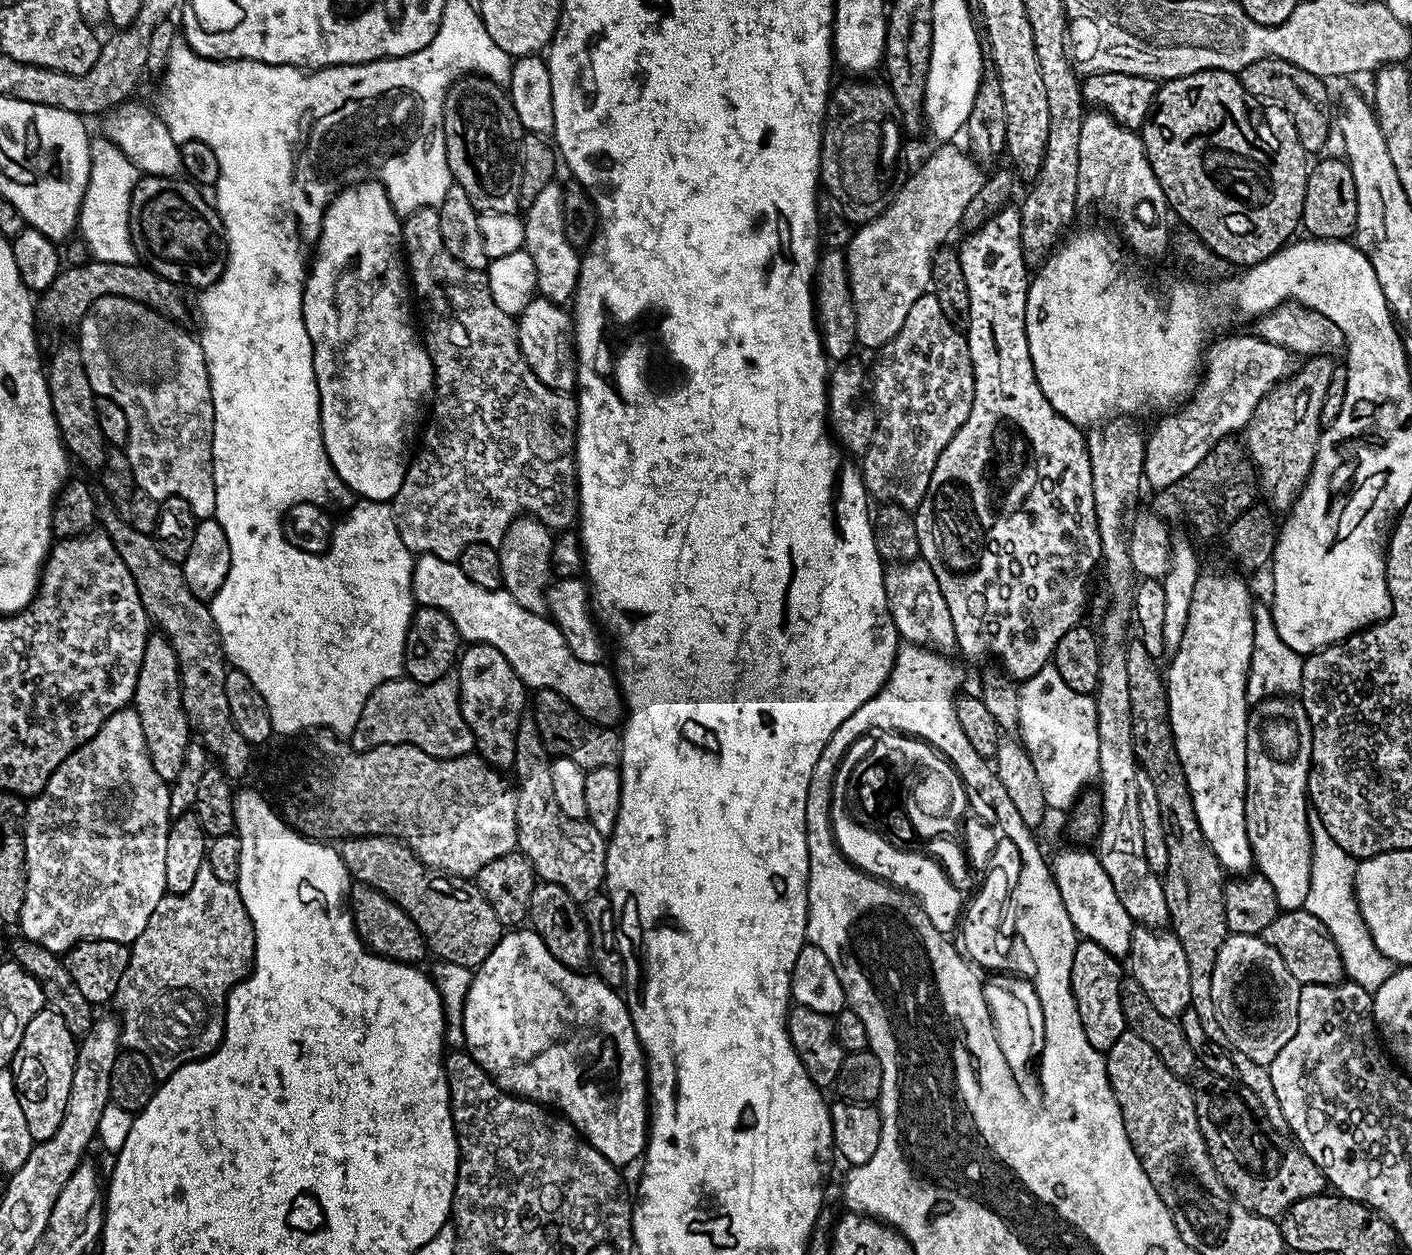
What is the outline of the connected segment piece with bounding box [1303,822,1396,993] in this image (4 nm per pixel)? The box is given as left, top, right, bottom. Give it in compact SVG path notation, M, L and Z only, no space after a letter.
M1318 822L1311 825L1312 856L1310 890L1306 892L1306 902L1303 911L1318 918L1324 931L1332 937L1340 951L1343 968L1347 979L1356 985L1362 986L1367 992L1376 992L1382 983L1386 982L1396 966L1374 946L1370 932L1365 926L1357 908L1355 897L1356 865L1355 857L1342 849L1330 838L1325 828Z

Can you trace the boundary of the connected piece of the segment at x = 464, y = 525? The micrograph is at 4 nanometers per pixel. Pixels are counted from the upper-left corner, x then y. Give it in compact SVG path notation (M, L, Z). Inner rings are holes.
M419 208L417 212L412 212L408 216L403 217L402 220L402 247L406 257L406 271L410 277L410 288L414 293L415 303L418 305L418 320L422 325L422 339L425 348L428 350L428 357L432 360L432 369L434 370L434 378L436 383L434 385L434 399L432 404L432 425L428 429L425 427L422 432L422 440L424 436L424 449L420 453L417 451L411 457L408 465L408 472L404 475L402 486L398 490L398 494L391 500L393 516L397 522L397 528L401 532L401 538L405 542L409 551L413 554L423 554L426 556L437 556L443 560L450 560L453 562L459 561L462 550L466 550L466 546L471 544L491 544L499 546L502 538L506 534L506 530L515 522L518 516L525 514L534 516L536 519L542 521L546 527L553 530L568 530L577 523L578 513L580 510L580 488L576 484L576 401L571 395L555 392L552 388L547 388L545 384L534 374L534 370L530 370L530 366L526 366L526 358L522 358L522 350L518 346L518 338L516 337L516 320L508 316L502 310L498 310L498 306L494 303L494 298L490 295L490 286L488 285L488 277L484 272L478 270L470 270L466 266L462 266L462 262L458 262L450 254L450 250L446 250L446 246L442 242L442 229L438 227L438 211L436 208Z

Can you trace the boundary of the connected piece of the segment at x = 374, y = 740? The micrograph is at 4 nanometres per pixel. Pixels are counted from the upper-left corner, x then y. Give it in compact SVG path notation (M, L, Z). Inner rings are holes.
M449 674L428 685L419 684L409 678L382 682L382 686L378 686L378 690L370 694L370 698L363 700L359 708L360 717L357 720L355 717L350 728L350 743L358 752L383 744L409 744L418 746L418 750L438 756L441 760L450 760L454 756L469 755L476 747L470 726L466 726L466 718L462 718L459 675Z

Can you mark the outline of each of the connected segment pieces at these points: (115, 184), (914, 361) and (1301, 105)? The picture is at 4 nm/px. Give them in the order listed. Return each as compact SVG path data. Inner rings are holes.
M103 134L93 135L90 140L90 182L86 186L84 201L80 207L81 221L78 225L79 235L84 235L88 243L91 259L102 262L118 262L119 264L135 264L138 257L135 248L132 247L132 231L130 230L130 202L134 194L134 186L142 178L142 174L118 150L114 142L110 142ZM104 220L120 220L120 240L112 240L108 244L108 224Z
M925 294L918 298L918 302L914 302L914 306L910 306L910 314L906 314L902 330L898 330L890 342L883 344L875 356L872 376L870 372L870 400L877 418L873 440L862 455L864 487L873 501L915 510L919 508L922 498L926 498L926 490L942 450L946 450L954 434L958 434L962 422L970 418L974 402L974 370L968 353L968 341L961 329L951 324L946 314L942 314L938 298L934 294Z
M1274 57L1262 58L1252 62L1238 73L1244 89L1251 95L1265 102L1271 102L1282 110L1294 122L1294 130L1298 130L1298 142L1309 154L1320 152L1328 144L1328 135L1334 132L1334 104L1328 101L1328 84L1319 76L1292 65L1288 61Z

